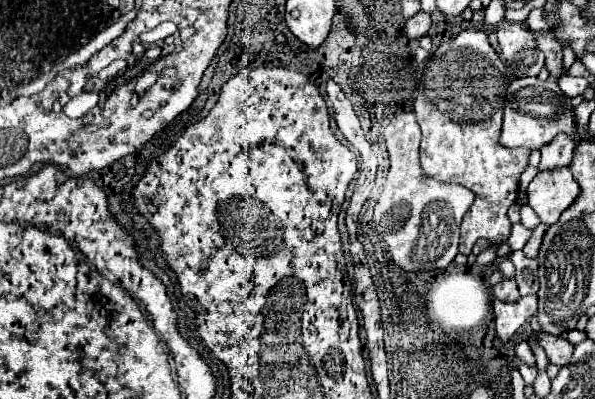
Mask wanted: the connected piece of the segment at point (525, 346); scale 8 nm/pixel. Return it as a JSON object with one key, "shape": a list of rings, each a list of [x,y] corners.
{"shape":[[[526,340],[518,342],[515,346],[516,356],[524,360],[529,366],[536,364],[535,356]]]}

